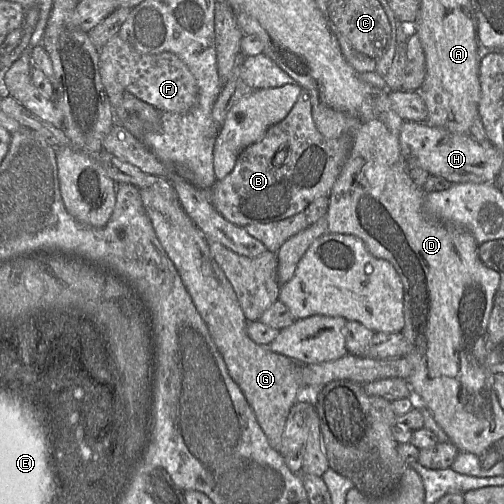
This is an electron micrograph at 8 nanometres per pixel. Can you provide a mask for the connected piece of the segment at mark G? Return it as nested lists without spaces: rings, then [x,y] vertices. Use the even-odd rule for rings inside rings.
[[[159,178],[153,185],[138,189],[156,235],[206,323],[229,375],[253,409],[269,444],[279,452],[290,409],[304,395],[296,381],[296,366],[305,363],[272,352],[269,345],[257,344],[249,338],[248,321],[231,283],[213,258],[206,237],[182,208],[169,181]]]

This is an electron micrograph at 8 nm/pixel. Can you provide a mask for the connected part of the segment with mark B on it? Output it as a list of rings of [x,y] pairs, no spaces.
[[[302,89],[289,114],[271,126],[257,142],[246,147],[238,156],[233,170],[217,181],[210,191],[210,200],[218,212],[230,223],[245,227],[251,223],[283,220],[305,211],[316,198],[329,197],[352,146],[351,134],[330,139],[317,129],[312,116],[310,93]]]

